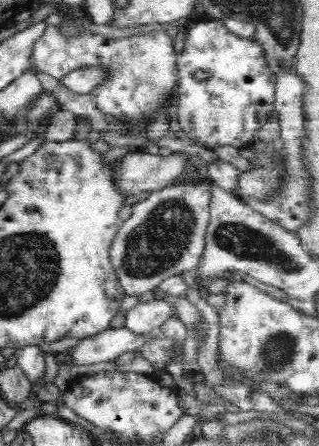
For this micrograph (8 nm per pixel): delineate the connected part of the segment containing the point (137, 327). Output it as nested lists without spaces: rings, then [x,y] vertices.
[[[155,299],[141,302],[124,312],[124,328],[139,338],[154,335],[171,313],[172,308],[166,302]]]

